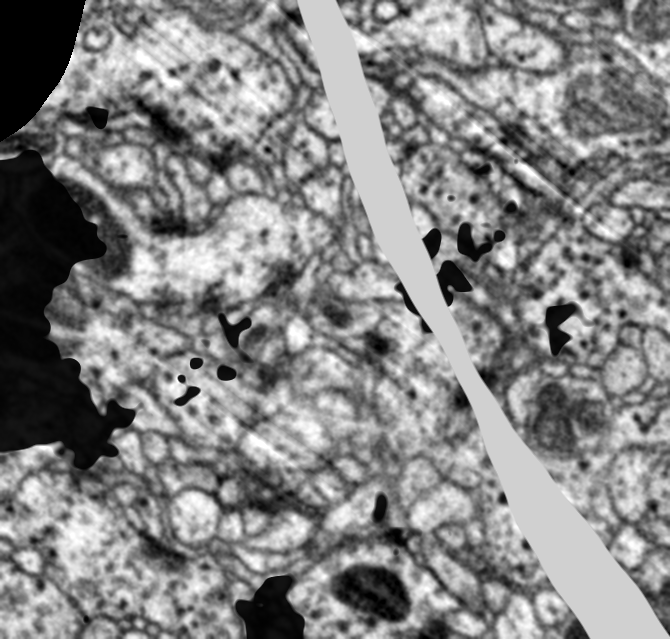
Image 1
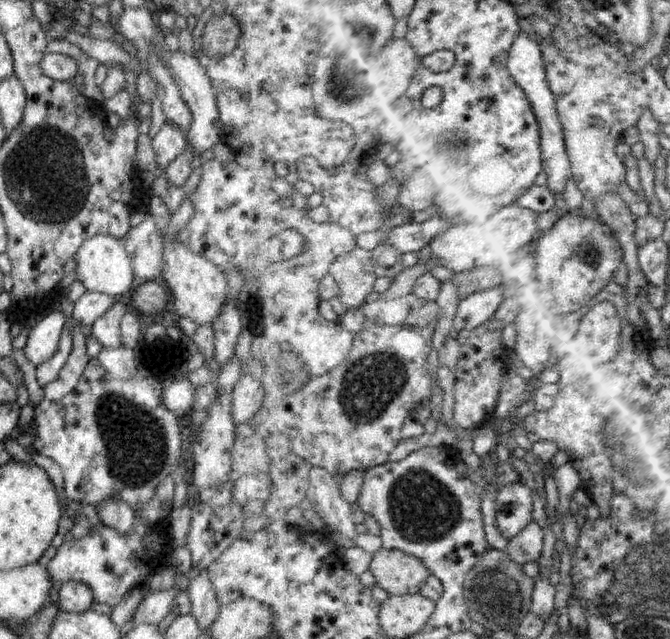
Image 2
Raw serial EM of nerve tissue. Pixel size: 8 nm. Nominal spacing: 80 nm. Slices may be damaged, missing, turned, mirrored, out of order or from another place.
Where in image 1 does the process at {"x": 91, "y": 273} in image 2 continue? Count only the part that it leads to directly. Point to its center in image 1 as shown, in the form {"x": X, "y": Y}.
{"x": 195, "y": 516}

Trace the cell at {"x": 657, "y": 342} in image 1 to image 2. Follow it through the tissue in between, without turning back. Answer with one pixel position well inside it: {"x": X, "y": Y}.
{"x": 402, "y": 617}

